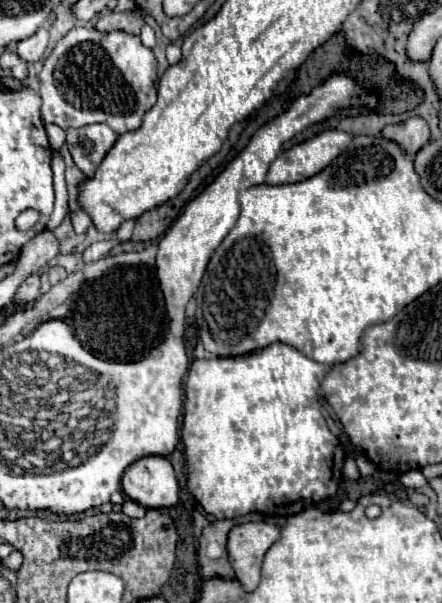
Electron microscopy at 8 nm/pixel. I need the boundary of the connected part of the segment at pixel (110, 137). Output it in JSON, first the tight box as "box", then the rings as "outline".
{"box":[67,123,117,177],"outline":[[[93,123],[79,129],[67,129],[67,147],[73,155],[75,165],[87,177],[91,177],[91,173],[105,157],[105,153],[111,149],[115,139],[117,133],[103,123]]]}

